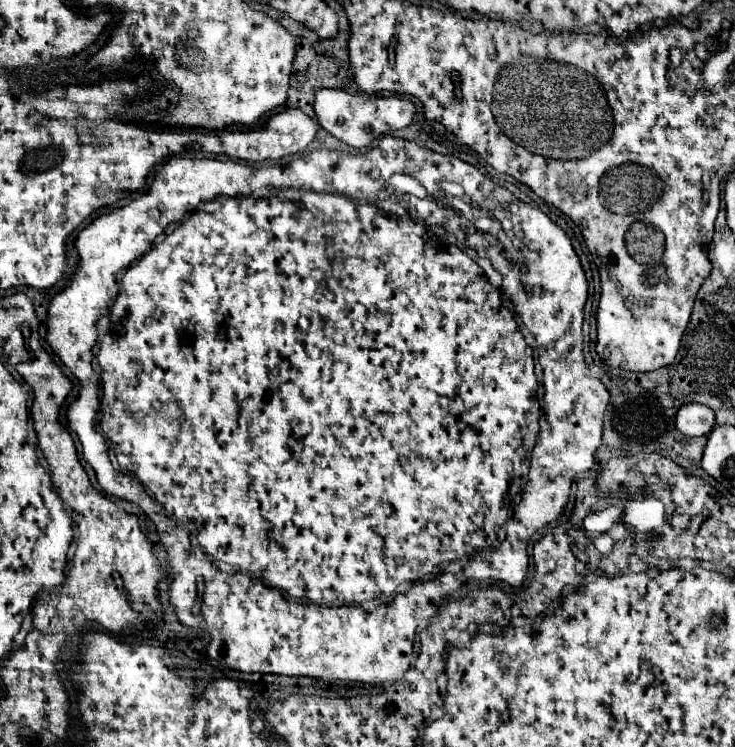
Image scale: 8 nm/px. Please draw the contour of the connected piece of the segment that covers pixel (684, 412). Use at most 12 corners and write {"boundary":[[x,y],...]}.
{"boundary":[[683,404],[677,430],[685,436],[707,436],[715,414],[703,404]]}

